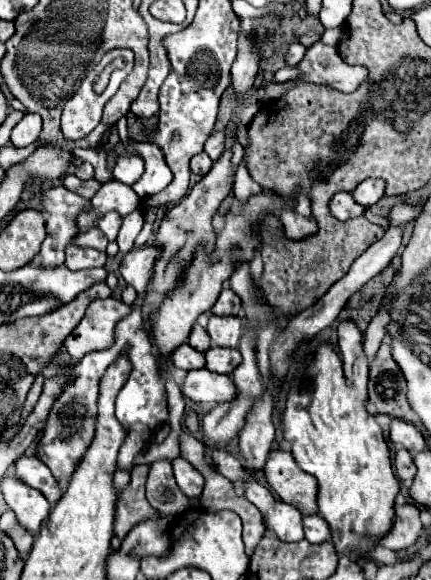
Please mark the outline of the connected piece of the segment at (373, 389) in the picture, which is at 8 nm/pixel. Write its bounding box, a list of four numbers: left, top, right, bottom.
[370,343,410,419]

